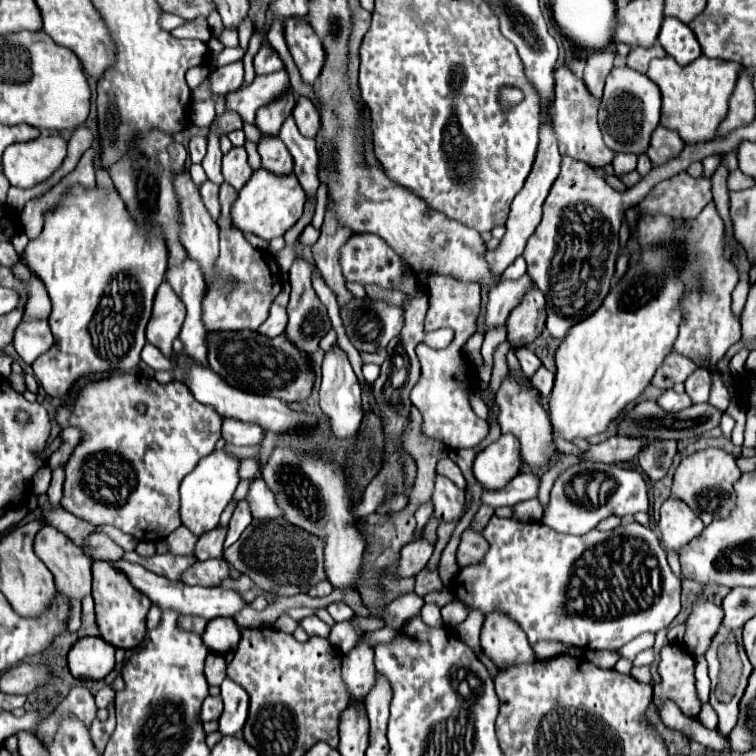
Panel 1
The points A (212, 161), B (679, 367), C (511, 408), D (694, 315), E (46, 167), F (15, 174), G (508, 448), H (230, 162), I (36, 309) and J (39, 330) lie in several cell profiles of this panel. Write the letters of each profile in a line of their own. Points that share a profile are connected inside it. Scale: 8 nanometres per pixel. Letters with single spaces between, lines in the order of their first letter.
A
B
C
D
E F
G
H
I
J

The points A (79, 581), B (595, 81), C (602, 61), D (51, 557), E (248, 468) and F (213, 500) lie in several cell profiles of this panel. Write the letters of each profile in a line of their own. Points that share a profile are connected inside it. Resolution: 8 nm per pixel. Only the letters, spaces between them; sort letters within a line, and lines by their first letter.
A D
B C
E
F

